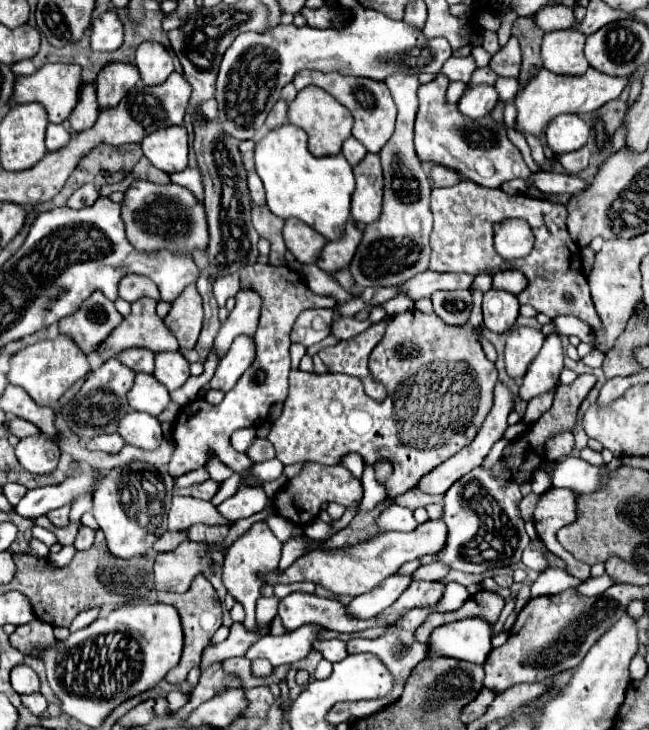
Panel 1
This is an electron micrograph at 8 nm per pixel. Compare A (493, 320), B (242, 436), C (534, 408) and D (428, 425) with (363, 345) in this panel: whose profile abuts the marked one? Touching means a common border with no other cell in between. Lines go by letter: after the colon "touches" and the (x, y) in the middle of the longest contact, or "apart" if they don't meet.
A: apart
B: apart
C: apart
D: touches (369, 371)

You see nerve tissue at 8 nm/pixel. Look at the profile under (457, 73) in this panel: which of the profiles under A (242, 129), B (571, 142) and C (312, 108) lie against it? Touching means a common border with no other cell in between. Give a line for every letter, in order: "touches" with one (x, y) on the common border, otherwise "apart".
A: touches (443, 64)
B: apart
C: apart

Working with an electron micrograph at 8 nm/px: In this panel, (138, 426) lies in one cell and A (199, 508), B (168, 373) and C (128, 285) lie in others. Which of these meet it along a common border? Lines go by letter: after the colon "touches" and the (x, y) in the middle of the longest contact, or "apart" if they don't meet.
A: apart
B: apart
C: apart

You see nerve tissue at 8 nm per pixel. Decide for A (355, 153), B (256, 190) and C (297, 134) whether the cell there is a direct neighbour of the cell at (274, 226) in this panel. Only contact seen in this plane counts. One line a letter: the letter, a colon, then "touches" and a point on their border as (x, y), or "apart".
A: apart
B: touches (257, 204)
C: touches (273, 212)

